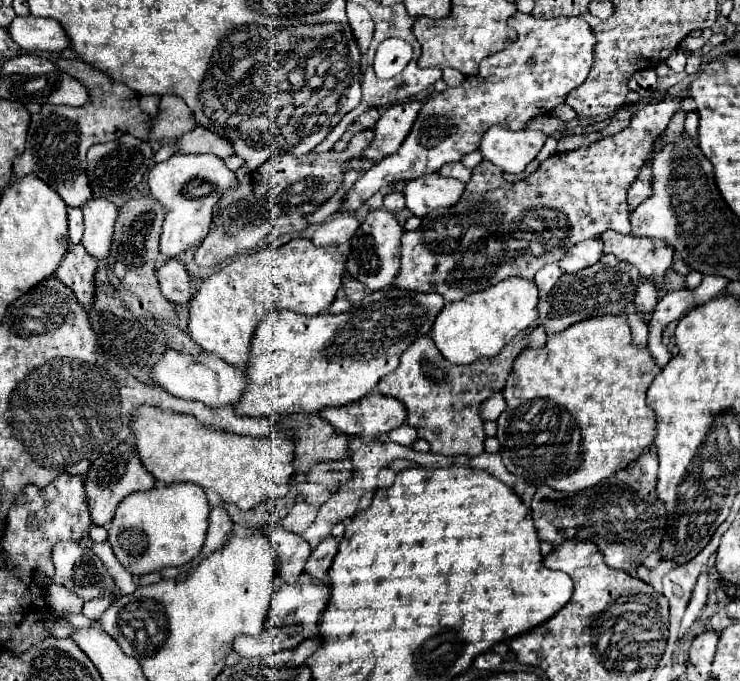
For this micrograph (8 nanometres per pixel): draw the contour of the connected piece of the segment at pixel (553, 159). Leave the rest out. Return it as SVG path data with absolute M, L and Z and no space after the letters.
M671 97L663 101L653 101L635 113L629 127L617 135L601 137L589 147L579 147L565 153L555 153L545 159L535 173L529 177L509 183L503 177L503 171L489 163L481 161L465 185L461 201L447 209L437 209L427 213L421 219L421 227L407 231L403 235L401 247L401 273L395 279L395 287L423 293L439 293L445 301L459 301L473 291L483 291L507 277L533 279L535 273L547 265L557 263L563 253L573 245L599 237L607 229L617 233L631 233L631 223L627 221L627 189L639 175L639 169L649 159L655 139L667 129L671 115L681 107L679 101Z

